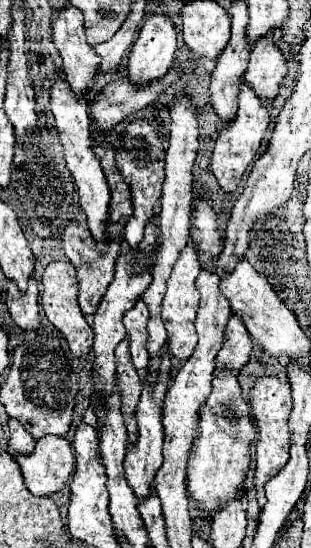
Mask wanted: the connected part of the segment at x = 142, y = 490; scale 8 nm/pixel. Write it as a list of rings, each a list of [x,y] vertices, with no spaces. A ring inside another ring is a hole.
[[[167,348],[163,350],[163,360],[161,360],[161,368],[155,380],[155,386],[149,388],[147,384],[143,386],[143,394],[137,406],[137,426],[139,426],[139,440],[135,444],[135,448],[127,450],[125,456],[125,478],[129,482],[129,486],[133,488],[137,498],[147,498],[151,494],[153,488],[153,478],[157,474],[157,470],[161,468],[161,446],[163,446],[163,426],[161,426],[161,404],[165,398],[165,390],[167,390],[167,382],[169,382],[169,354]]]

